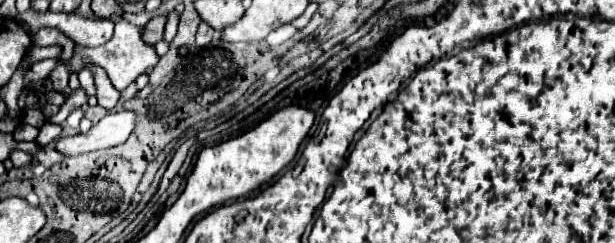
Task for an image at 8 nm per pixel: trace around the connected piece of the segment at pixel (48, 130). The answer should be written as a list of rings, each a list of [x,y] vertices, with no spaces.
[[[46,123],[46,125],[42,125],[42,129],[38,131],[38,137],[34,139],[34,143],[40,145],[40,147],[46,147],[50,141],[54,141],[56,137],[60,137],[60,133],[62,133],[62,127],[60,127],[60,125],[50,125],[50,123]]]

